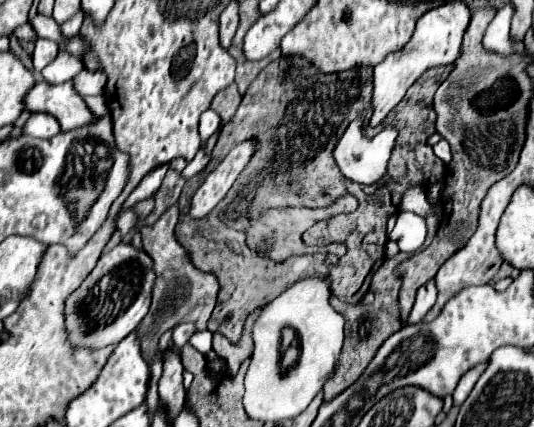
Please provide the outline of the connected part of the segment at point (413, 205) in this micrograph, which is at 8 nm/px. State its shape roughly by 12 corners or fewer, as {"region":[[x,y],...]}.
{"region":[[422,187],[404,191],[400,211],[428,215],[432,205]]}

